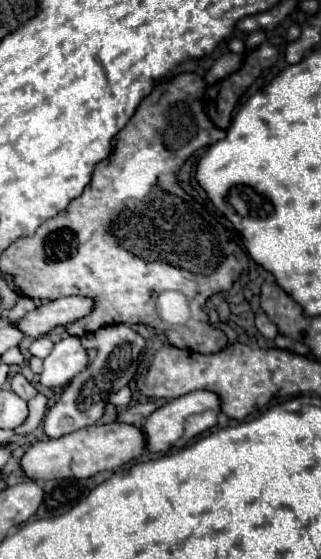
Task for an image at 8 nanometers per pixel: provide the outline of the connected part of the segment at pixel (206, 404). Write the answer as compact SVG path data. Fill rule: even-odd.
M193 391L179 399L173 399L161 405L155 413L151 413L143 421L143 431L147 435L145 449L149 453L161 453L171 447L185 447L193 437L211 429L217 423L219 415L221 415L221 403L219 403L219 397L211 391Z

